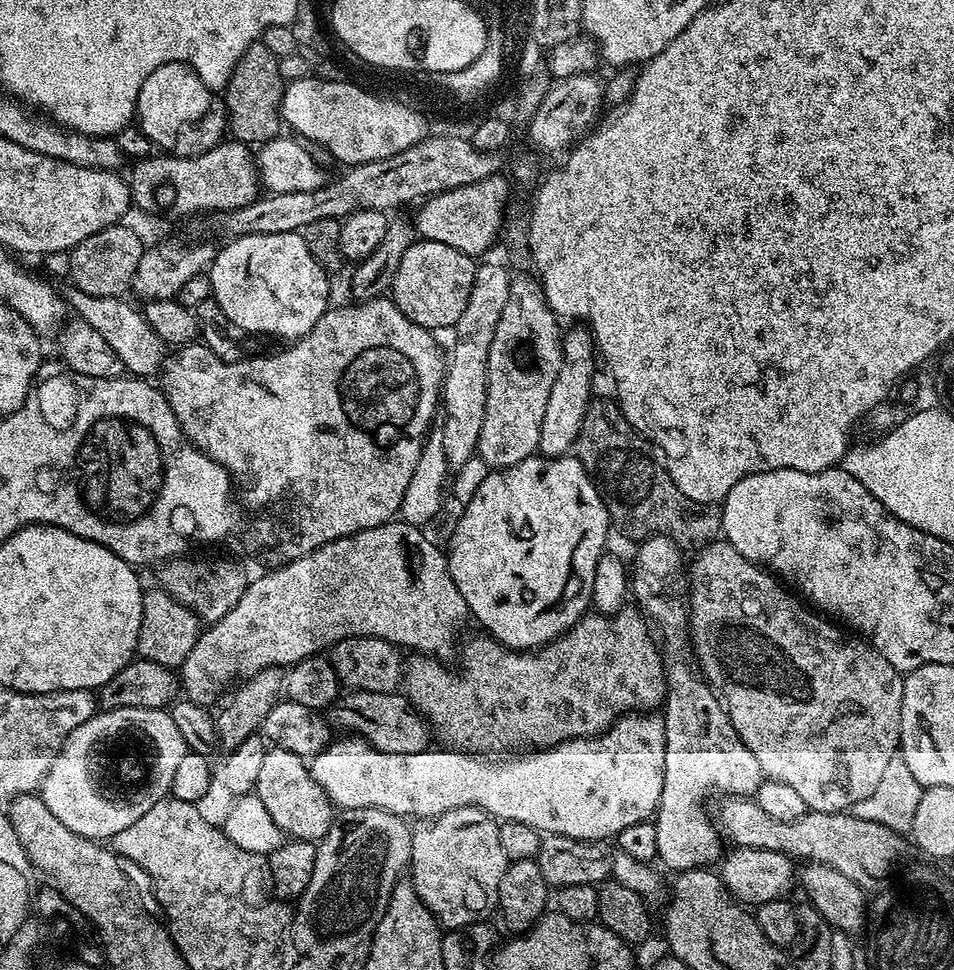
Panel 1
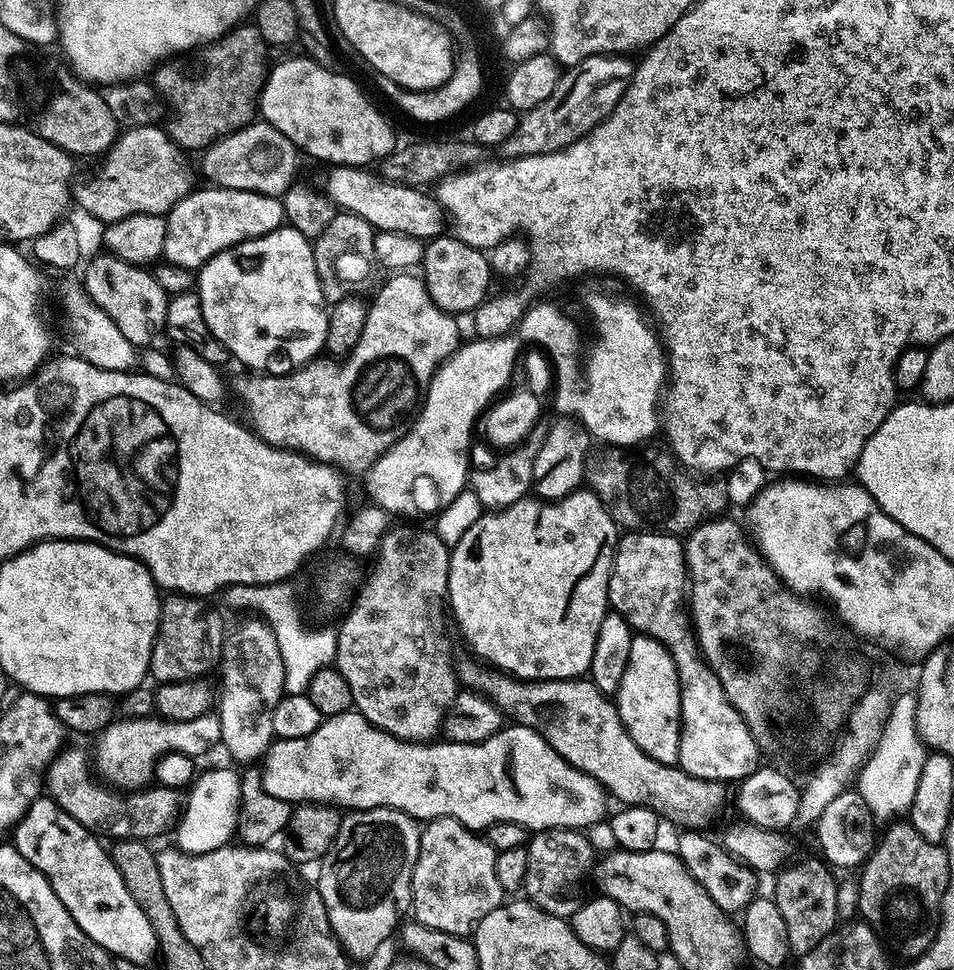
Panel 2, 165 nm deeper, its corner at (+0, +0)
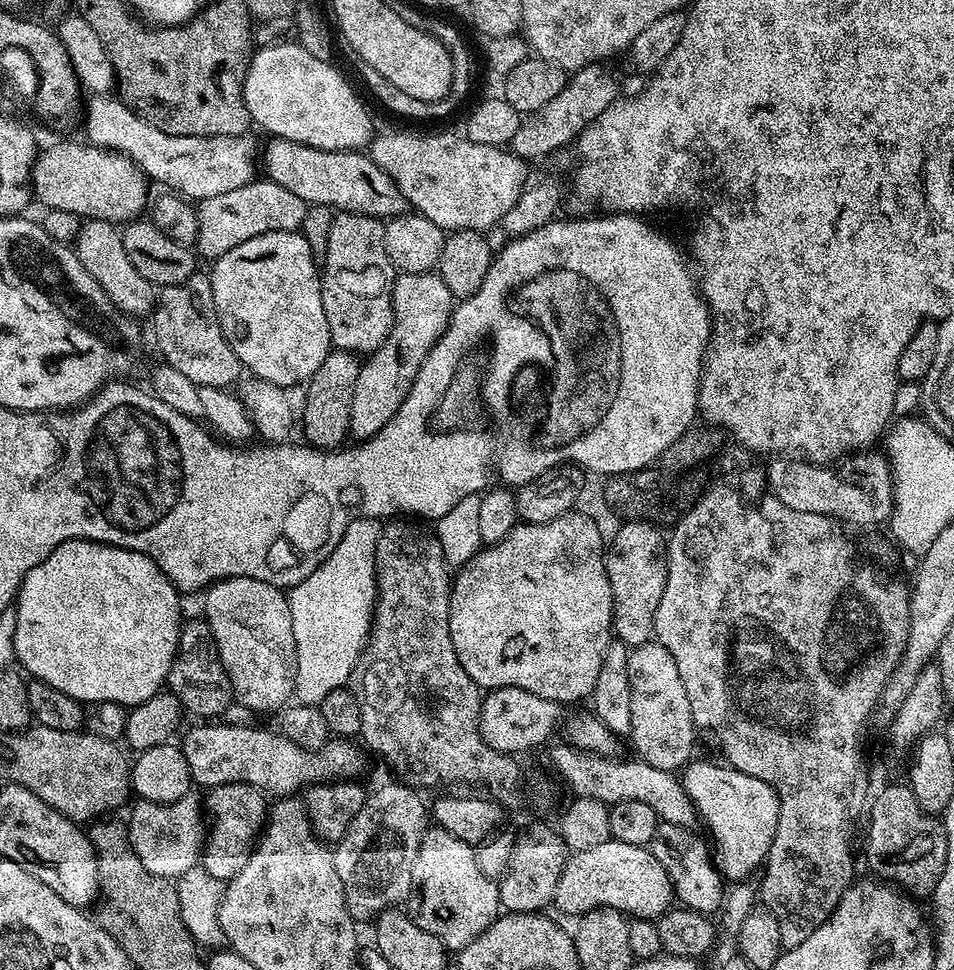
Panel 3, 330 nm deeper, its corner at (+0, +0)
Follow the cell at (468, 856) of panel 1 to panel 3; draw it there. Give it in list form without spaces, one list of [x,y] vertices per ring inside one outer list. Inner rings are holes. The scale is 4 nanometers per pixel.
[[[435,826],[429,827],[418,846],[418,858],[414,858],[412,887],[414,895],[410,900],[410,915],[413,922],[422,926],[426,934],[434,934],[434,938],[444,943],[445,949],[452,954],[459,954],[466,946],[470,946],[470,942],[474,942],[478,934],[485,932],[502,912],[497,881],[486,878],[486,874],[478,870],[476,848]]]

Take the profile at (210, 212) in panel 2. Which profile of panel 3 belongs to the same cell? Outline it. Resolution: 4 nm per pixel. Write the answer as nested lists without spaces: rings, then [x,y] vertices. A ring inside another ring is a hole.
[[[257,178],[238,190],[229,190],[226,194],[199,201],[196,208],[198,238],[195,251],[201,257],[209,256],[209,261],[215,262],[222,254],[234,250],[234,246],[250,242],[250,238],[258,238],[267,232],[297,231],[302,226],[302,218],[306,218],[307,209],[308,205],[298,198],[298,194],[290,194],[290,190],[270,179]]]

